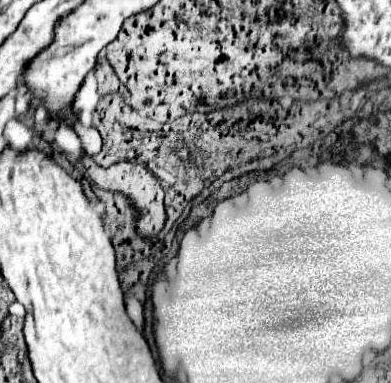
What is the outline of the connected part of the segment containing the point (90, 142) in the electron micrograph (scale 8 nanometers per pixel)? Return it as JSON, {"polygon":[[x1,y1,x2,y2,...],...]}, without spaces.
{"polygon":[[76,125,80,129,80,139,82,139,82,149,86,155,96,155,102,149,102,139,96,127,86,127,86,125]]}

